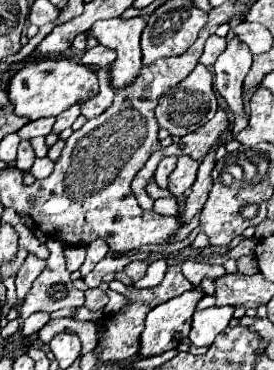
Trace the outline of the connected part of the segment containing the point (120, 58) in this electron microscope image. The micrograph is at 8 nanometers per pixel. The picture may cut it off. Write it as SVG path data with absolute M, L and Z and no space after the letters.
M141 16L135 18L109 18L99 20L91 26L89 34L103 46L109 46L117 52L117 60L111 64L111 82L115 88L131 84L141 68L141 48L139 38L145 28Z

